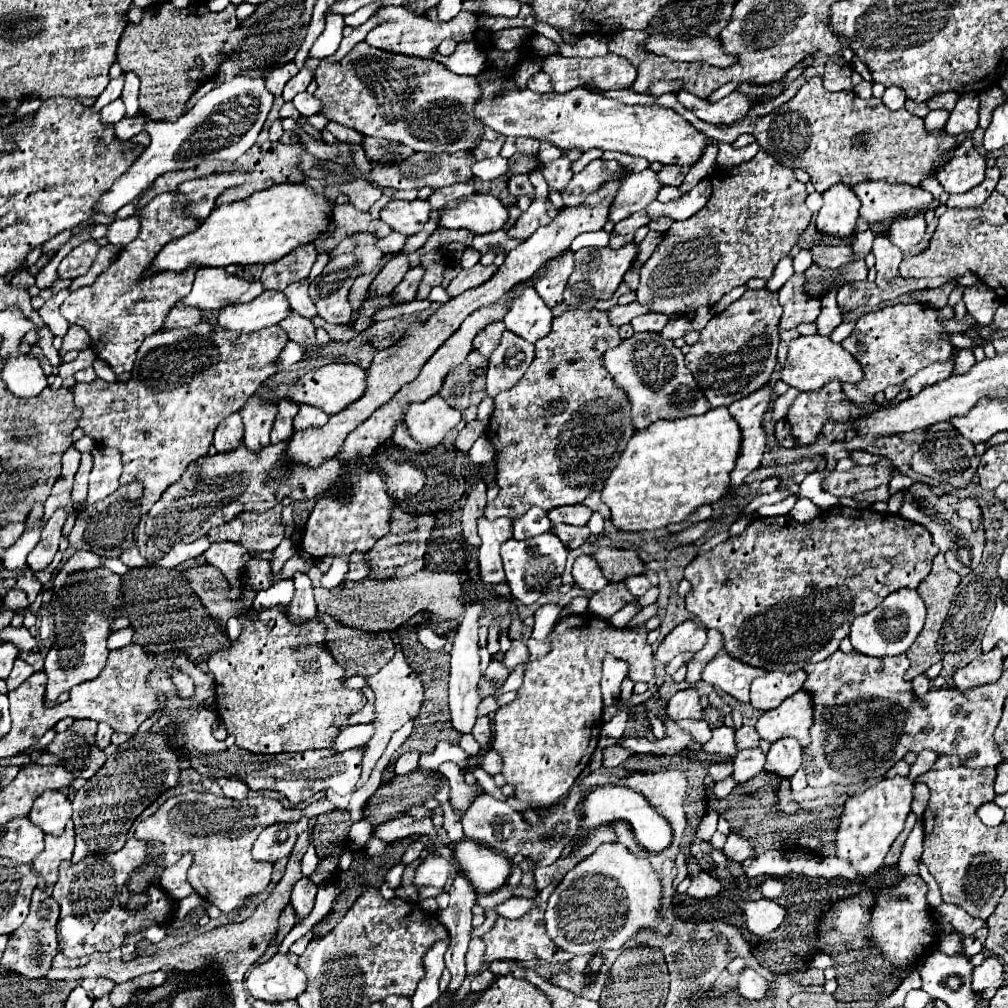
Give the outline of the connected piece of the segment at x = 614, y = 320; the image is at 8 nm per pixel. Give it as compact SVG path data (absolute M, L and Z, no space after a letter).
M631 302L627 306L613 306L607 310L607 316L609 316L609 324L613 326L621 326L621 324L627 324L631 322L635 316L641 316L649 310L645 310L645 306L641 306L639 302Z

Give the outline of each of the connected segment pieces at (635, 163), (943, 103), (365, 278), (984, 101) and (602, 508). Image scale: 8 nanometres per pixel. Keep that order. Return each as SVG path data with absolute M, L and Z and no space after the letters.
M605 151L602 159L617 160L621 165L628 166L634 172L639 172L650 167L650 163L645 158L631 156L616 151Z
M945 92L945 94L937 94L937 96L931 98L927 104L929 104L931 110L935 110L935 108L945 108L945 110L951 112L951 110L955 108L957 100L959 100L959 94L957 94L957 92Z
M374 270L373 272L358 277L354 281L349 293L349 302L353 307L353 313L358 310L363 303L365 294L379 271L380 270Z
M993 86L985 92L981 92L981 110L979 110L979 124L989 124L991 112L995 106L1003 104L1003 90L999 86Z
M593 492L589 498L585 498L585 506L591 510L599 510L605 518L611 516L611 510L601 502L601 492Z

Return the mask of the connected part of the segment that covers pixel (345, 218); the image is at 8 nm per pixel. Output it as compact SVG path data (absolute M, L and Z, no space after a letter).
M341 204L341 206L335 206L333 208L333 218L337 222L337 228L335 232L321 244L321 248L325 252L333 250L343 238L345 234L351 234L351 232L357 232L357 230L365 230L365 232L371 232L371 234L377 234L379 238L385 238L393 232L393 228L381 220L375 220L369 212L359 212L355 210L353 204Z

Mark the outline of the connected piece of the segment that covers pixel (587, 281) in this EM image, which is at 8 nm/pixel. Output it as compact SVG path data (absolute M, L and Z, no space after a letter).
M625 244L619 250L611 248L581 248L575 252L575 270L567 282L565 302L569 306L579 306L585 300L607 300L613 296L617 286L623 280L623 274L631 268L631 262L637 254L635 244Z

